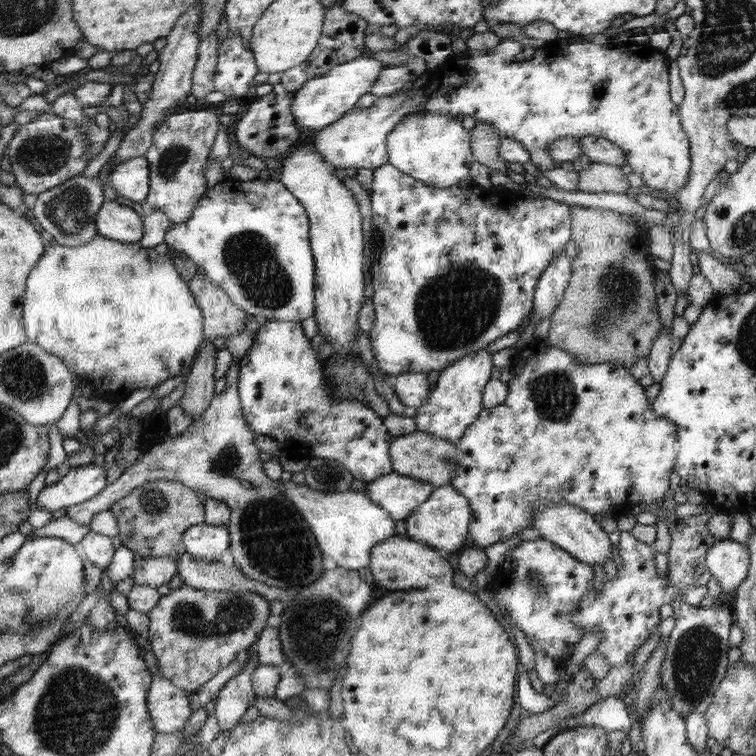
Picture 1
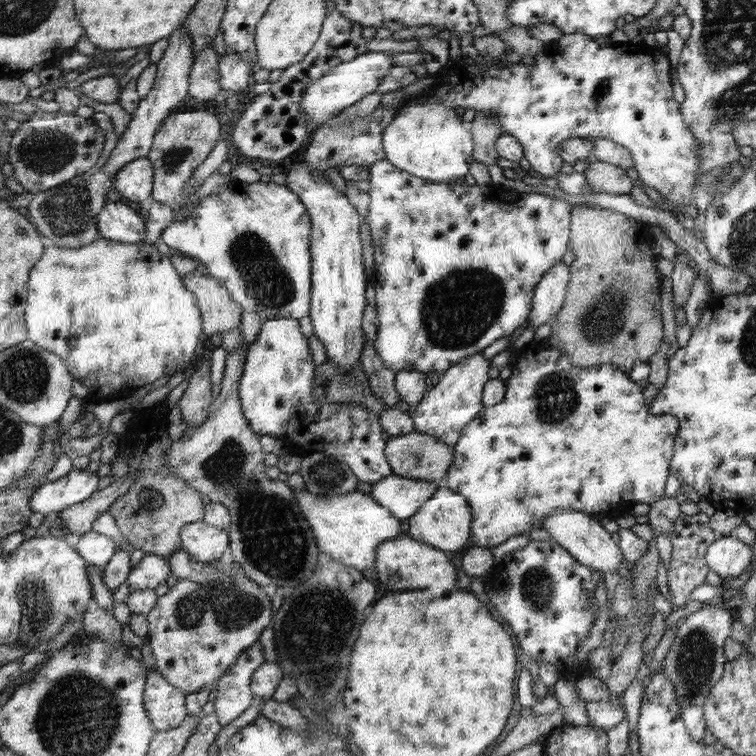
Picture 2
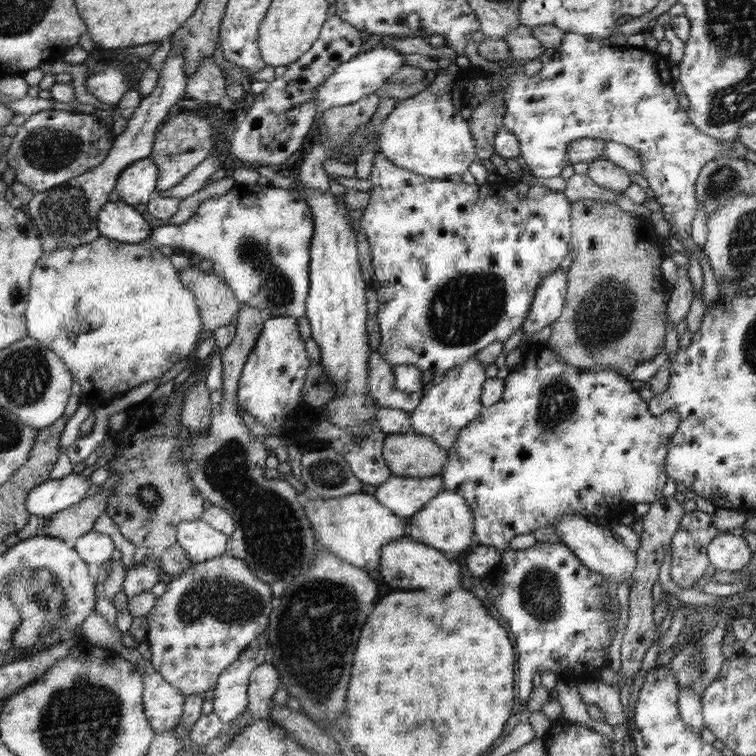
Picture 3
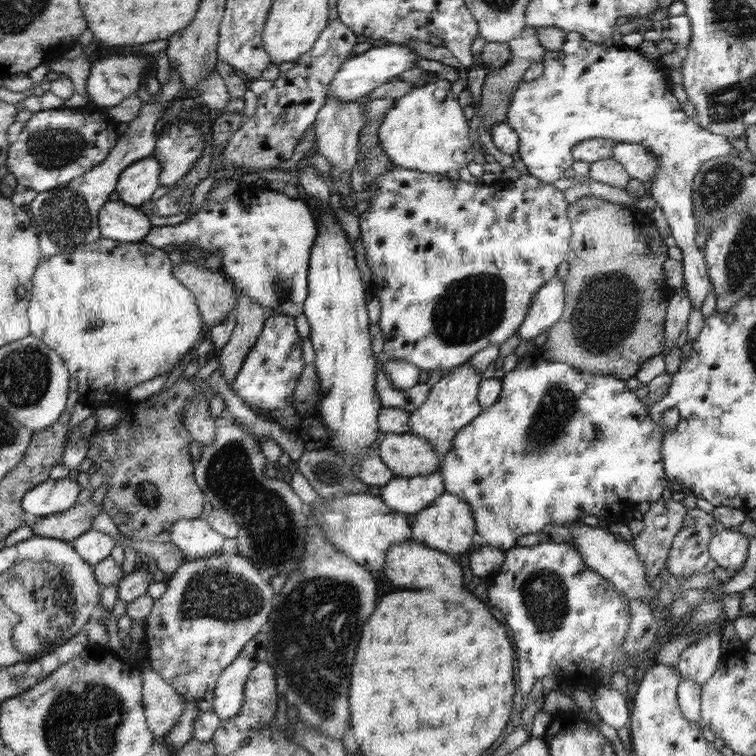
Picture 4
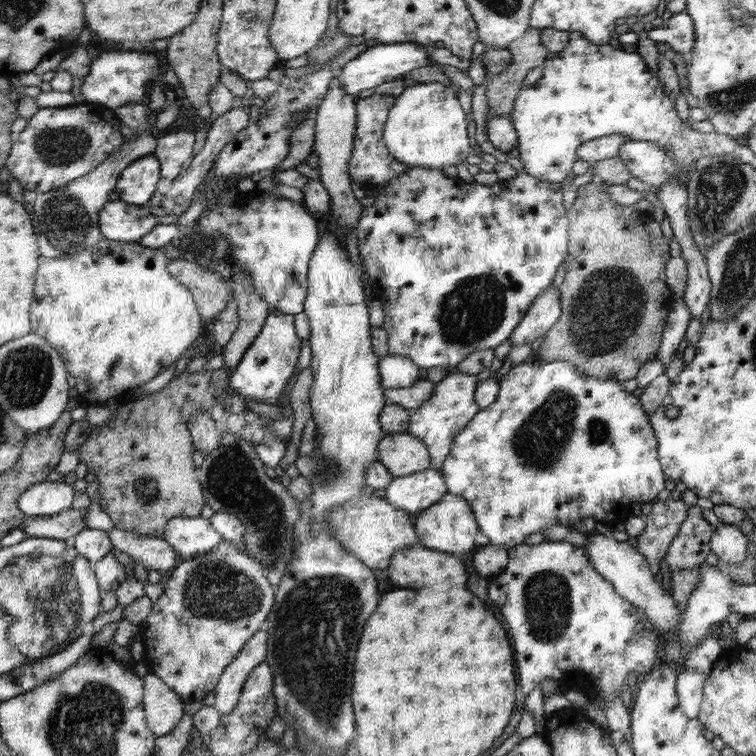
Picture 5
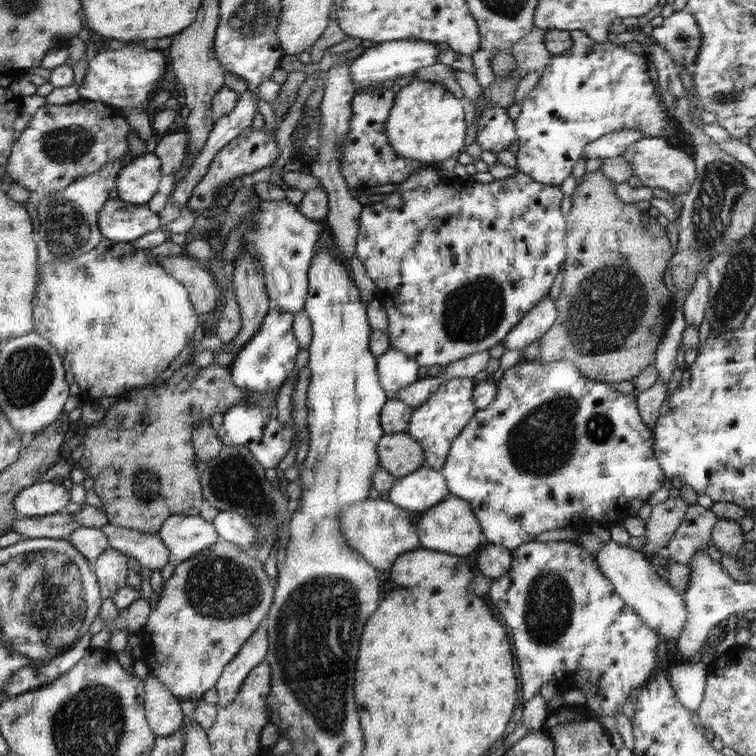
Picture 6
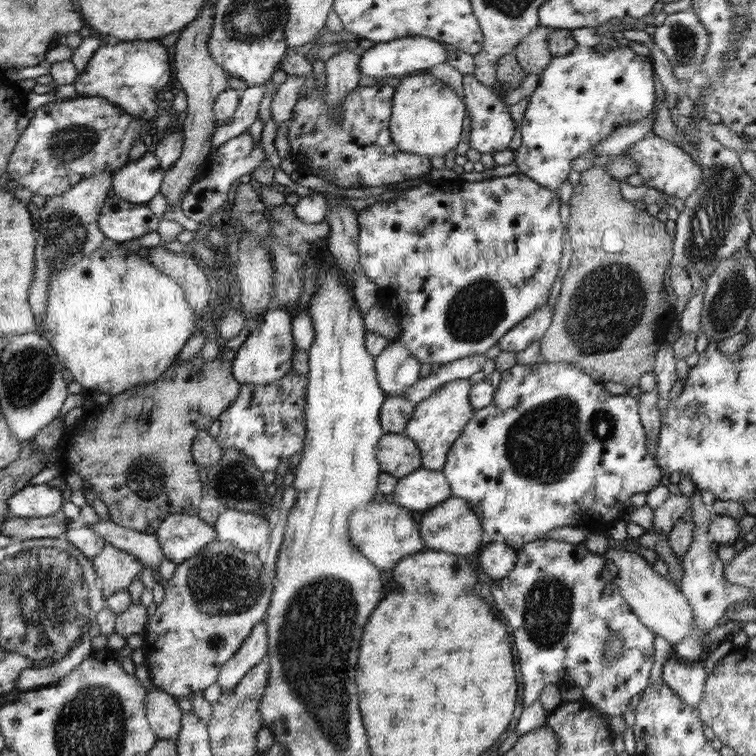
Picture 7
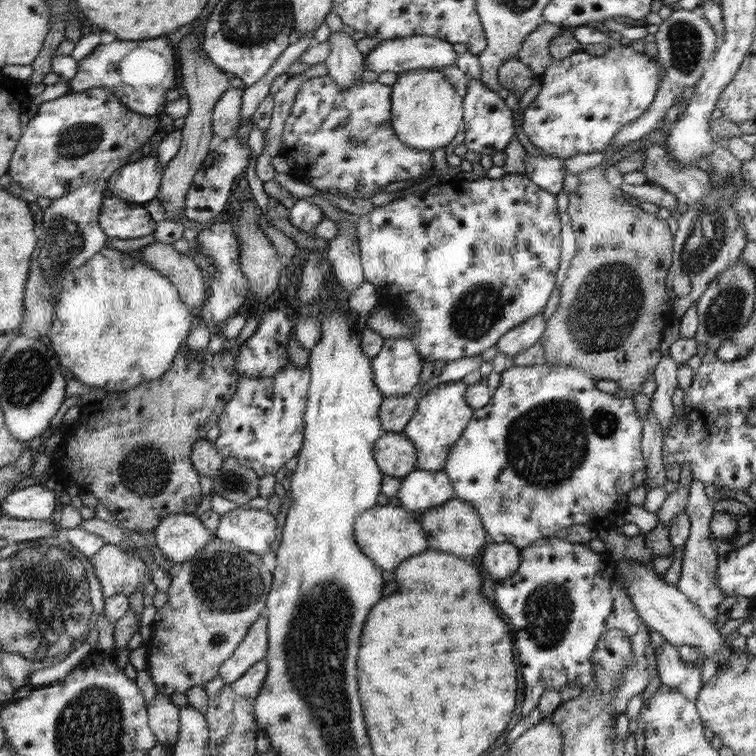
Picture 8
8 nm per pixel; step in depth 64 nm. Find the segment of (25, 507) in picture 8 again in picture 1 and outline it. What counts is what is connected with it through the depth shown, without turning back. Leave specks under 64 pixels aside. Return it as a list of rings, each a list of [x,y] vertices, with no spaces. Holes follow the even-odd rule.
[[[94,463],[70,467],[65,477],[41,490],[34,506],[52,512],[82,504],[106,488],[106,473],[102,465]]]

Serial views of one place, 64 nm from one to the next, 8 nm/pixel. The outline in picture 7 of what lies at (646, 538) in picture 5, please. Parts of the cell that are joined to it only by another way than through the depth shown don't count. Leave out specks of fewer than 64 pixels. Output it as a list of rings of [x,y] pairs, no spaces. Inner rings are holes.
[[[670,493],[662,506],[654,508],[653,528],[650,531],[662,533],[668,539],[671,528],[682,515],[688,514],[690,505],[690,499],[683,493]]]

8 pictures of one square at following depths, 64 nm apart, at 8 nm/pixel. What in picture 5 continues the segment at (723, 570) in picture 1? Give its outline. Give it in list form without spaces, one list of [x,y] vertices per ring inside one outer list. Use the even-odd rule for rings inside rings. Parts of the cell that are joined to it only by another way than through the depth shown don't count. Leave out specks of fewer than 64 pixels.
[[[722,523],[712,535],[710,549],[718,560],[728,565],[740,566],[748,556],[747,546],[750,544],[747,535],[733,524]]]

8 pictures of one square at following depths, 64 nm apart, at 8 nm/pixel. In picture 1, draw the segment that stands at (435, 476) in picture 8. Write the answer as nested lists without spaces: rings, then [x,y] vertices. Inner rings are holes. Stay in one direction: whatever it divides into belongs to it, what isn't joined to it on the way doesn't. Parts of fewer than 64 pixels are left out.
[[[392,471],[367,484],[365,493],[384,507],[393,519],[405,520],[415,508],[428,500],[432,491],[432,483]]]

